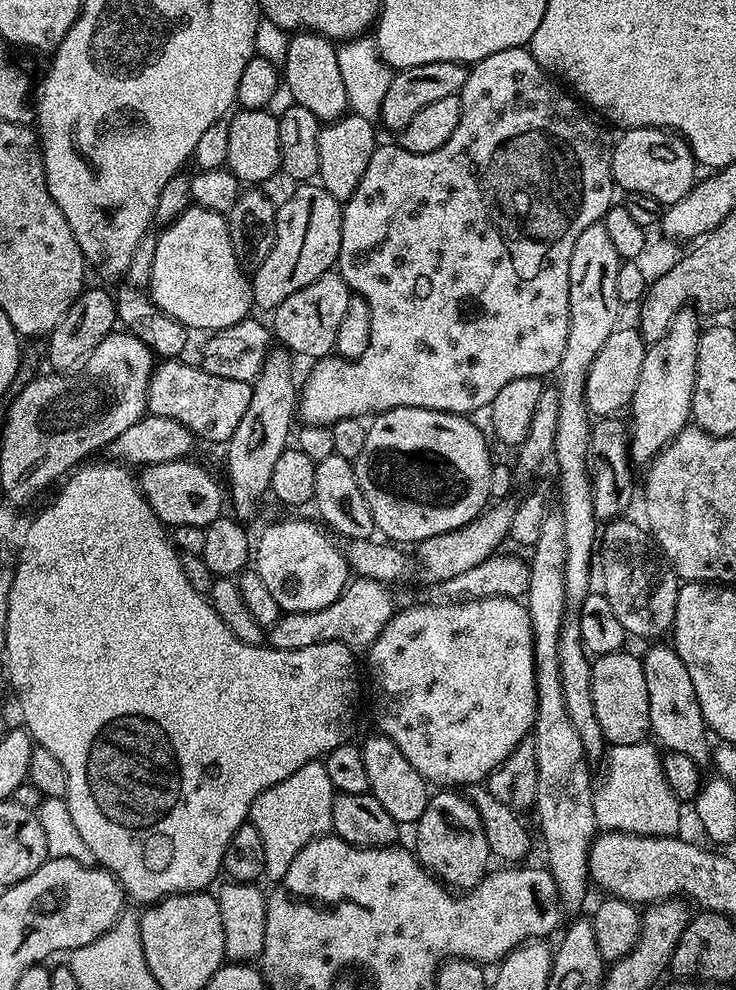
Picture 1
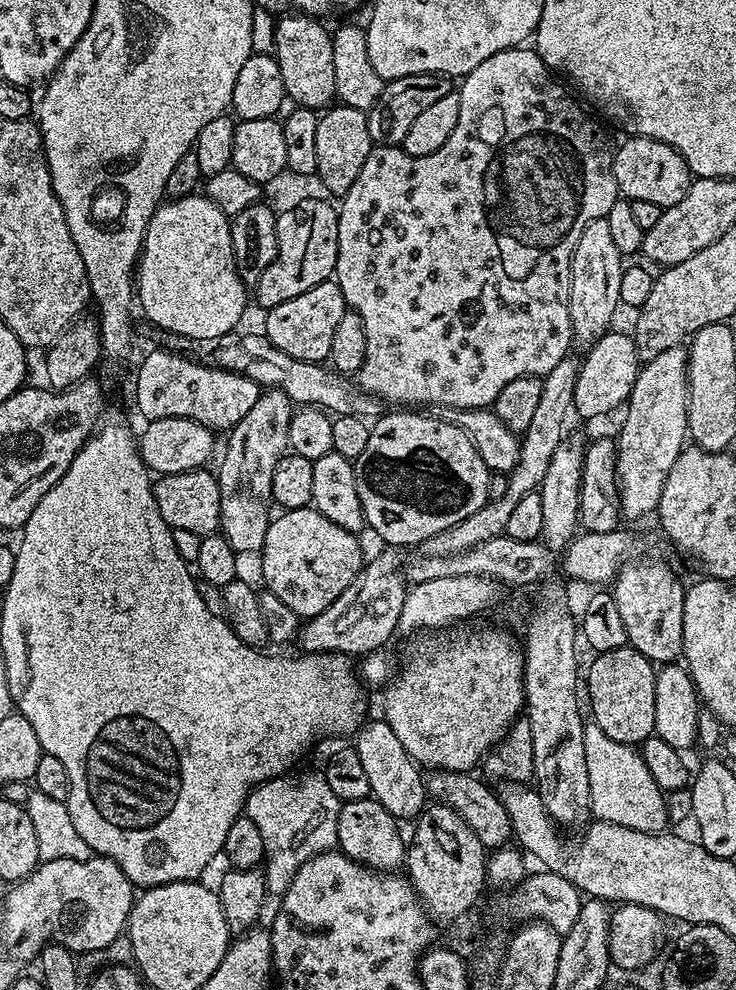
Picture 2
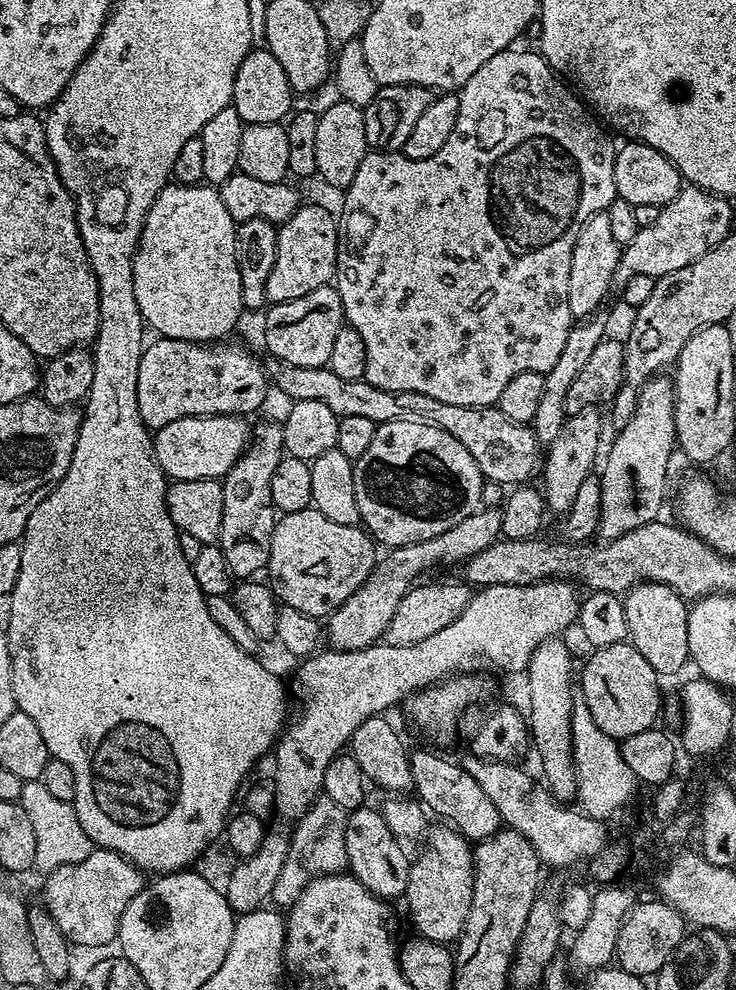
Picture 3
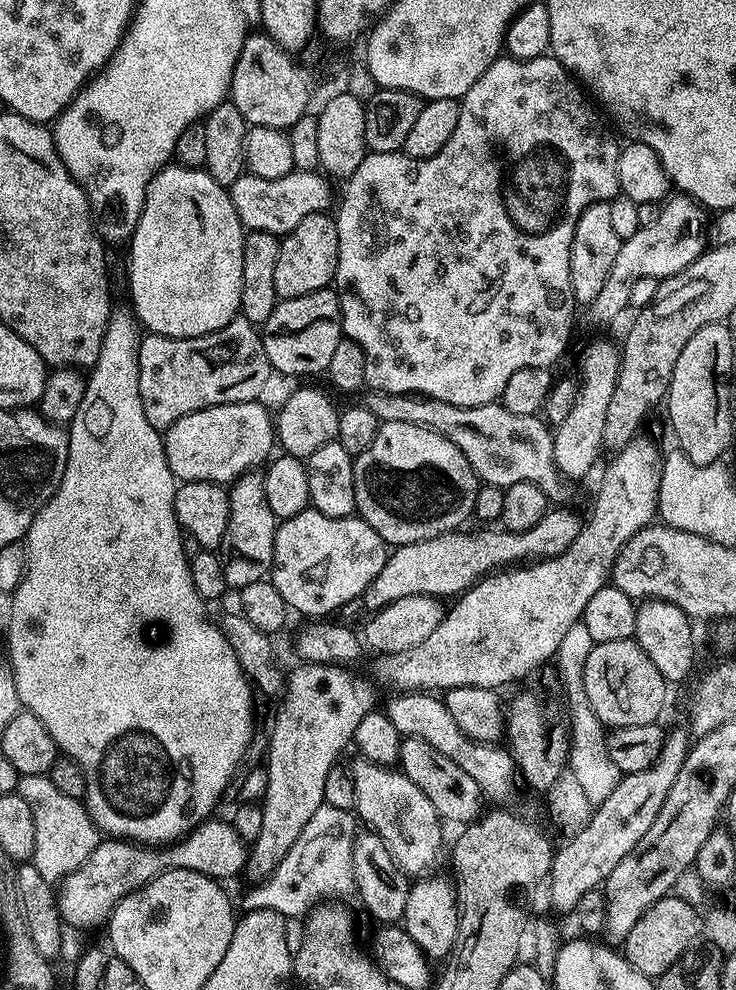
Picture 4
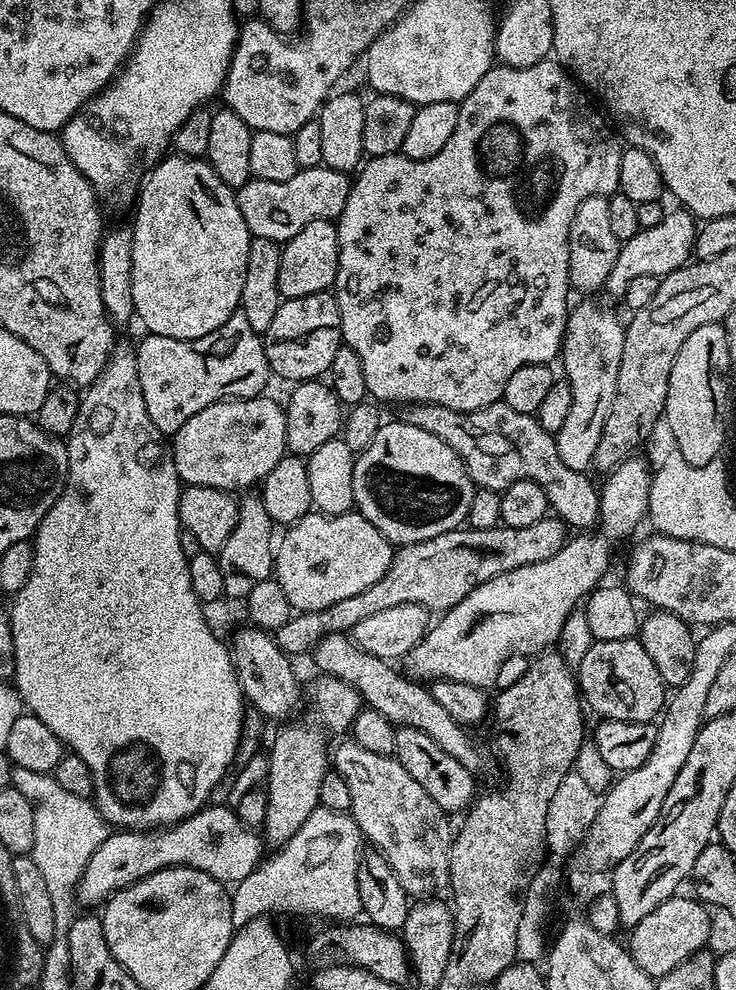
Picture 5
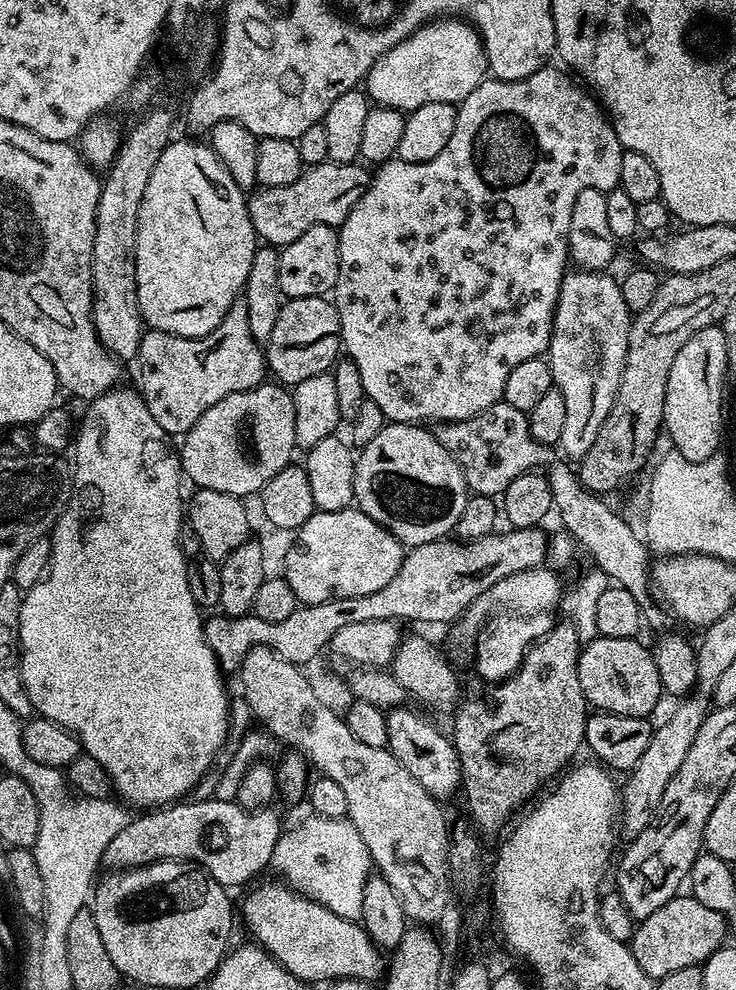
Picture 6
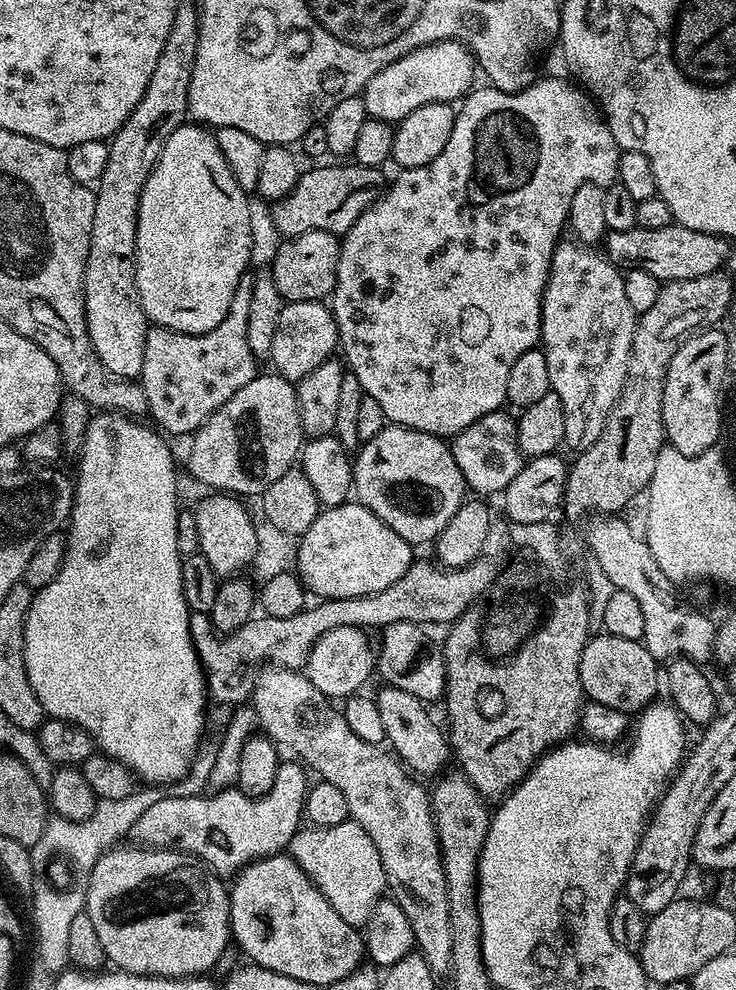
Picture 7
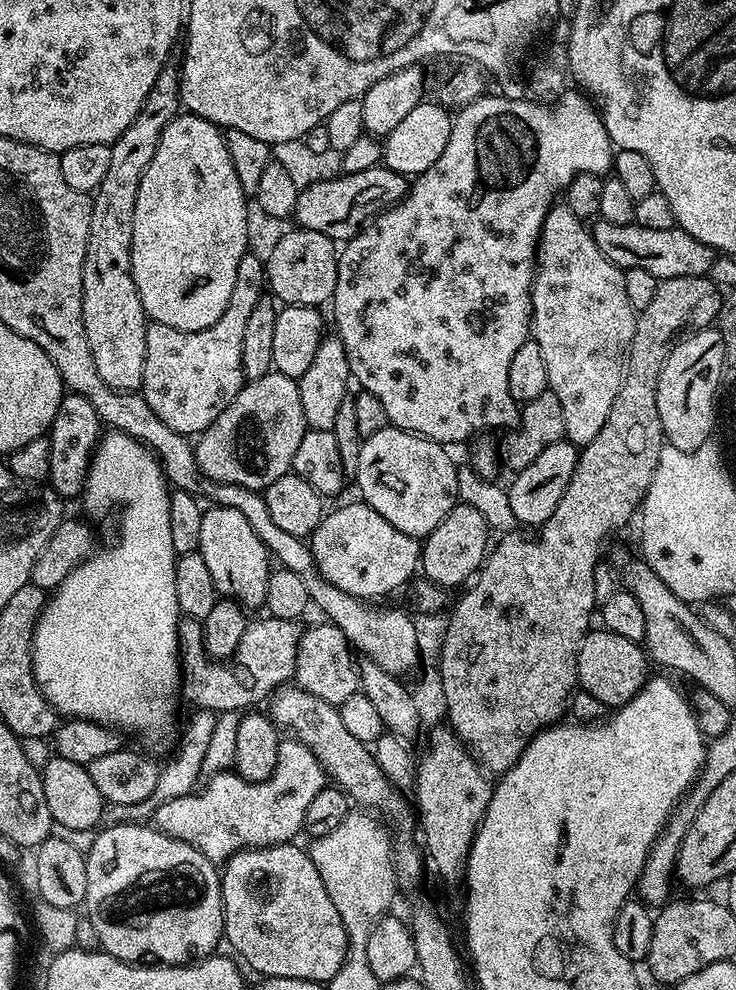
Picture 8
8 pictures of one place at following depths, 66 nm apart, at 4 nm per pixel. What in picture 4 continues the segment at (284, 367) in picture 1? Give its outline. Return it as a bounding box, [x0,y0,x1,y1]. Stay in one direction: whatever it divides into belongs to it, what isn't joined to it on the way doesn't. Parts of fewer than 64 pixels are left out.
[218,470,278,590]

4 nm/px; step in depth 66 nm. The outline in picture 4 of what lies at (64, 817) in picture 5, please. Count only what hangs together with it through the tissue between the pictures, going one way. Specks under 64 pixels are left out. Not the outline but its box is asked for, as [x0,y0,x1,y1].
[16,774,102,882]

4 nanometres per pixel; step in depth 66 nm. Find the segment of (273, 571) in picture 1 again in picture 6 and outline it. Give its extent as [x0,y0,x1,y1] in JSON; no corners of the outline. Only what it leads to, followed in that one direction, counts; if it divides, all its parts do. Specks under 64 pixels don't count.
[282,506,406,605]

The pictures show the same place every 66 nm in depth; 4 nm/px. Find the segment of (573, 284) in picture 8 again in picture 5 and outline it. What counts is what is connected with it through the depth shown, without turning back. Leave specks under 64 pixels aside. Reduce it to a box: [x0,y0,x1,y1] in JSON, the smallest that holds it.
[555,298,625,472]

